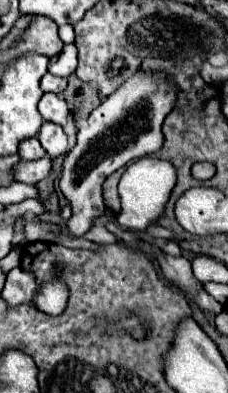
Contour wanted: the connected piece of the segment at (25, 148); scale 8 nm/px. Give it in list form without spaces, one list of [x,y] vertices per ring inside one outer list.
[[[30,137],[30,139],[26,139],[26,141],[20,143],[18,155],[24,161],[32,161],[32,159],[42,159],[46,155],[46,151],[42,149],[42,145],[40,145],[40,141],[36,137]]]

